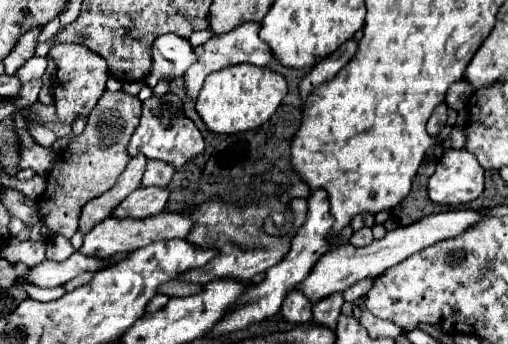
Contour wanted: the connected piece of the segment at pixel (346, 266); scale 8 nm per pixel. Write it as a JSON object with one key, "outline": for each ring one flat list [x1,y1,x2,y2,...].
{"outline":[[473,209,437,213,437,215,429,215,429,217,425,217,413,225,397,227,397,229,389,231,383,239,373,241,371,245,365,245,365,247,345,245,345,247,333,249,331,253,327,253,327,257,323,257,323,261,319,261,319,265,315,265,315,273,311,273,311,277,307,277,307,281,303,281,303,285,299,285,299,289,303,289,309,297,315,297,315,301,319,301,331,293,345,291,347,287,355,285,357,281,361,281,365,277,377,277,379,273,401,263,409,255,433,245,435,241,457,237,459,233,463,233,463,229,469,229,479,219,481,219,481,215]]}

